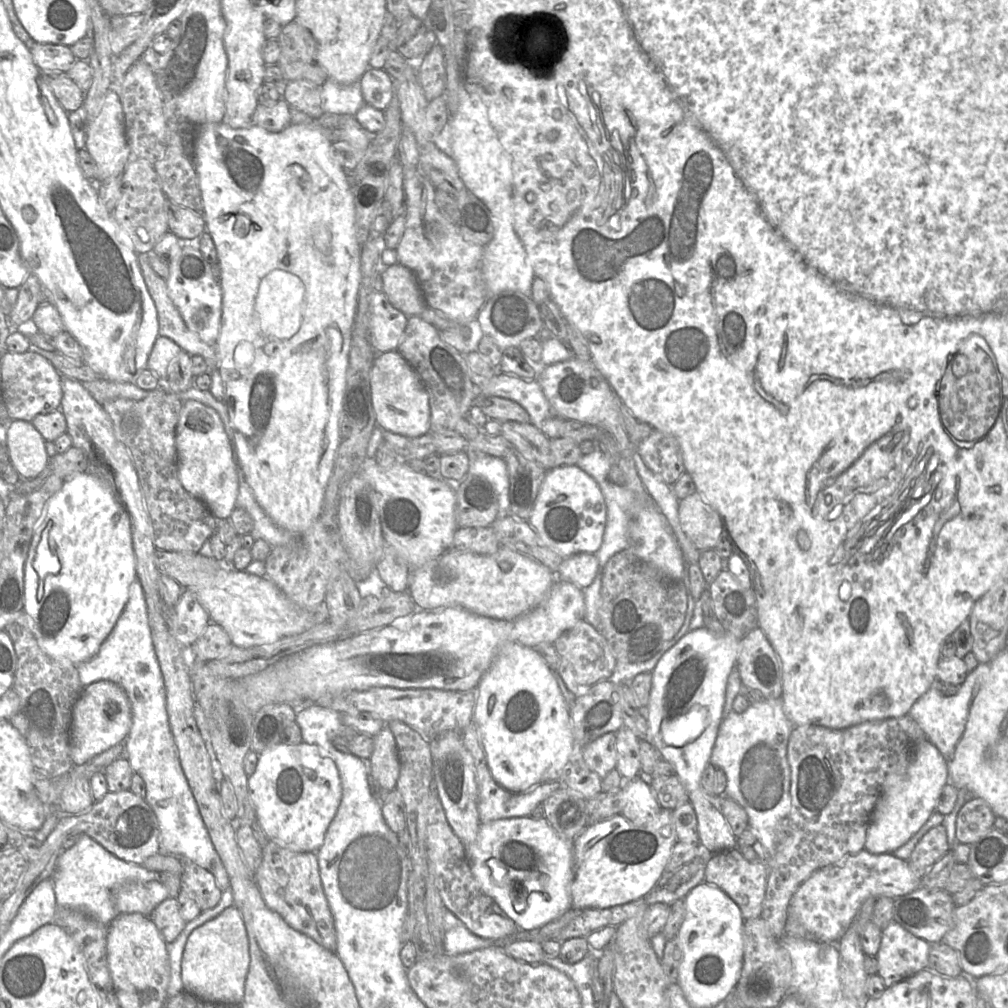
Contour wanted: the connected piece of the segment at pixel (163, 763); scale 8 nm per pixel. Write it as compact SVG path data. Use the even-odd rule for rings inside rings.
M137 578L129 586L127 603L112 631L100 645L97 653L91 659L78 664L77 668L79 681L83 687L95 681L108 680L118 684L127 694L131 710L131 727L124 741L125 758L133 772L139 774L145 783L144 799L154 811L159 824L159 854L191 861L211 872L222 891L229 889L230 880L227 870L210 839L181 767L178 749L168 722L164 679L152 641L146 599L142 585Z

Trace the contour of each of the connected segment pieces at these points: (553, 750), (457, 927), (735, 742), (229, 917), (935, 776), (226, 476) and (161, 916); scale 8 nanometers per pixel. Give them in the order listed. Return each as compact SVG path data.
M507 643L499 649L475 690L473 722L481 737L493 779L511 792L524 792L541 783L559 781L577 746L571 726L570 707L543 657L534 648Z
M446 911L444 915L444 928L446 932L443 949L448 955L464 954L493 946L495 943L504 943L475 935L450 911Z
M765 698L763 701L756 702L750 704L750 706L742 713L737 713L735 711L731 711L722 721L710 758L710 764L715 766L716 768L721 768L725 774L727 779L727 788L726 795L736 801L747 813L749 828L752 833L755 835L761 846L765 851L765 861L768 858L772 857L777 848L777 840L775 836L775 826L777 822L783 818L788 817L791 810L791 796L790 796L790 783L791 783L791 770L788 762L788 742L790 738L791 731L794 725L789 720L787 715L784 712L783 704L781 699L769 699Z
M232 905L189 935L181 965L184 990L208 1002L239 1006L244 998L249 965L246 927L240 911Z
M923 740L917 745L906 770L893 772L886 778L882 795L870 818L865 850L875 855L892 854L906 844L934 813L942 789L948 783L945 758L934 744Z
M196 400L183 402L176 428L177 471L182 487L199 498L217 520L228 519L236 508L239 480L233 451L219 414Z
M173 897L160 902L148 917L156 925L166 943L173 942L186 926L180 914L179 902Z

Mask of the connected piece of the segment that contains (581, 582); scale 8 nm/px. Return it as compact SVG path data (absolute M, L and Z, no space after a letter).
M576 553L564 558L556 578L568 581L580 589L588 587L601 570L595 553Z

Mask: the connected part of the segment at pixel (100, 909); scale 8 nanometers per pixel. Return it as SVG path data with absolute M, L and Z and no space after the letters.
M80 835L73 846L59 854L50 879L58 906L81 910L108 926L120 915L115 905L115 890L130 882L158 880L159 873L121 860L89 836Z

